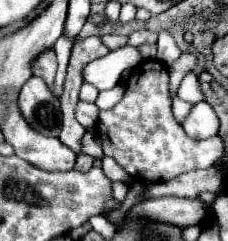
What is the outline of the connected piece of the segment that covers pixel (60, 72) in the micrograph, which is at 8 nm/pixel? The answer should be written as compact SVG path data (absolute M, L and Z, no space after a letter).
M64 34L61 35L54 45L54 51L56 53L58 63L54 92L56 92L56 96L58 96L58 98L60 98L60 92L62 92L62 82L65 80L66 69L73 45L74 41L67 38Z

